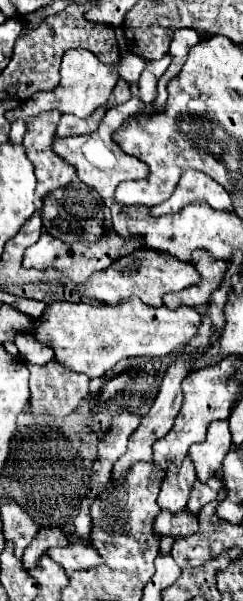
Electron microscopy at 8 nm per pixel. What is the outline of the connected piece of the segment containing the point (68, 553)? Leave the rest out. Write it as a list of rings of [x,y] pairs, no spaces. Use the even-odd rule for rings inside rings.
[[[81,543],[57,547],[47,553],[49,553],[49,557],[53,557],[57,563],[63,565],[67,575],[71,575],[73,571],[79,571],[79,569],[91,569],[103,561],[101,555],[91,545],[81,545]]]

